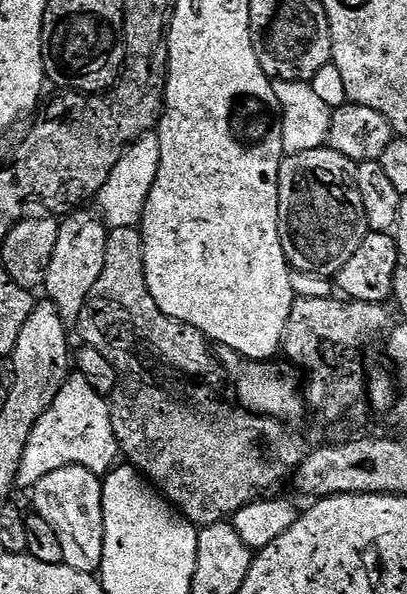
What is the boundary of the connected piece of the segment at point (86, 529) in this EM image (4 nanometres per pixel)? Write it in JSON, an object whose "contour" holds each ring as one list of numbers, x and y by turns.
{"contour":[[80,464,65,466,61,470,53,470,53,474,45,474,41,482,33,489,35,495,34,511,53,530,57,530,57,538,61,538,63,563,73,570,98,573,103,561,103,481,98,475,85,470]]}

